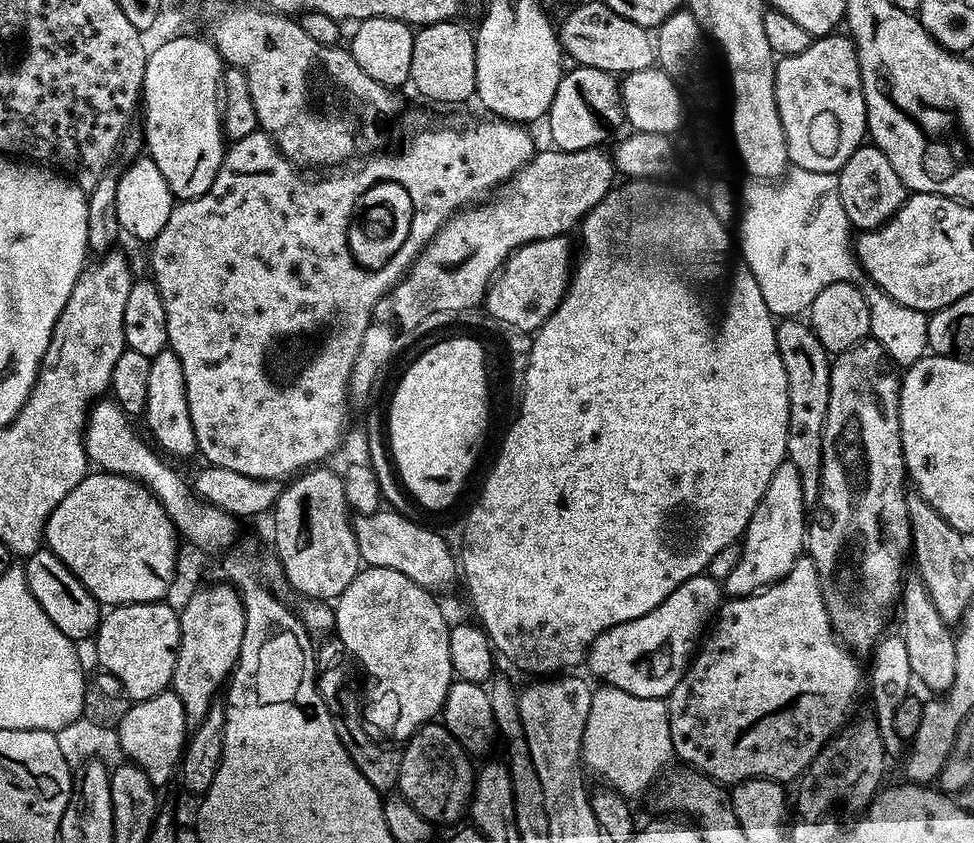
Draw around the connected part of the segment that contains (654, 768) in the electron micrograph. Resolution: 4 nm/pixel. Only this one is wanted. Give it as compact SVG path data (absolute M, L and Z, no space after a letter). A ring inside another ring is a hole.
M607 686L593 691L589 718L586 719L582 761L589 773L592 771L601 776L611 791L633 798L642 795L652 783L655 785L656 775L660 771L663 773L673 760L668 706L664 700L638 698L626 694L626 690Z

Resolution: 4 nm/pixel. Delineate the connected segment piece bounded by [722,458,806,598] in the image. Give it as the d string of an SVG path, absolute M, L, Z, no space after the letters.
M787 458L774 470L774 478L770 478L770 486L766 486L766 494L762 494L762 502L754 510L750 518L748 528L742 537L740 544L740 557L730 570L730 574L722 581L722 588L729 597L748 596L752 592L760 592L763 588L768 588L774 582L778 582L794 566L794 562L800 559L806 548L806 516L804 520L806 505L802 494L802 478L798 474L798 466L790 462Z

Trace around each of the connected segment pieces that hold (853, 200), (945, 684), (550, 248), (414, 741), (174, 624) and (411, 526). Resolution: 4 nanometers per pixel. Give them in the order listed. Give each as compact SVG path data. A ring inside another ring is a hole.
M861 146L846 158L838 173L838 194L842 198L842 210L846 210L849 225L856 230L881 228L901 208L910 193L902 178L894 174L890 158L875 146Z
M916 574L909 575L904 581L898 605L899 635L906 642L906 654L910 657L910 670L917 681L920 680L932 691L932 694L943 694L954 682L954 666L956 665L956 638L953 629L938 614L934 602L930 602L930 594L923 580Z
M567 235L542 238L514 249L488 285L483 311L488 311L504 328L514 327L531 334L539 332L568 293L568 281L574 271L574 244L568 239Z
M443 723L423 724L400 752L400 773L396 779L398 792L433 825L455 825L455 820L469 811L472 802L474 764L472 768L468 760L471 760L469 753L445 730Z
M168 602L113 607L103 613L94 637L97 665L118 678L133 701L157 696L171 685L179 645L180 617Z
M381 510L369 516L356 516L352 522L360 559L369 568L398 570L418 586L429 590L448 588L458 580L458 560L436 532L407 520L400 512Z

